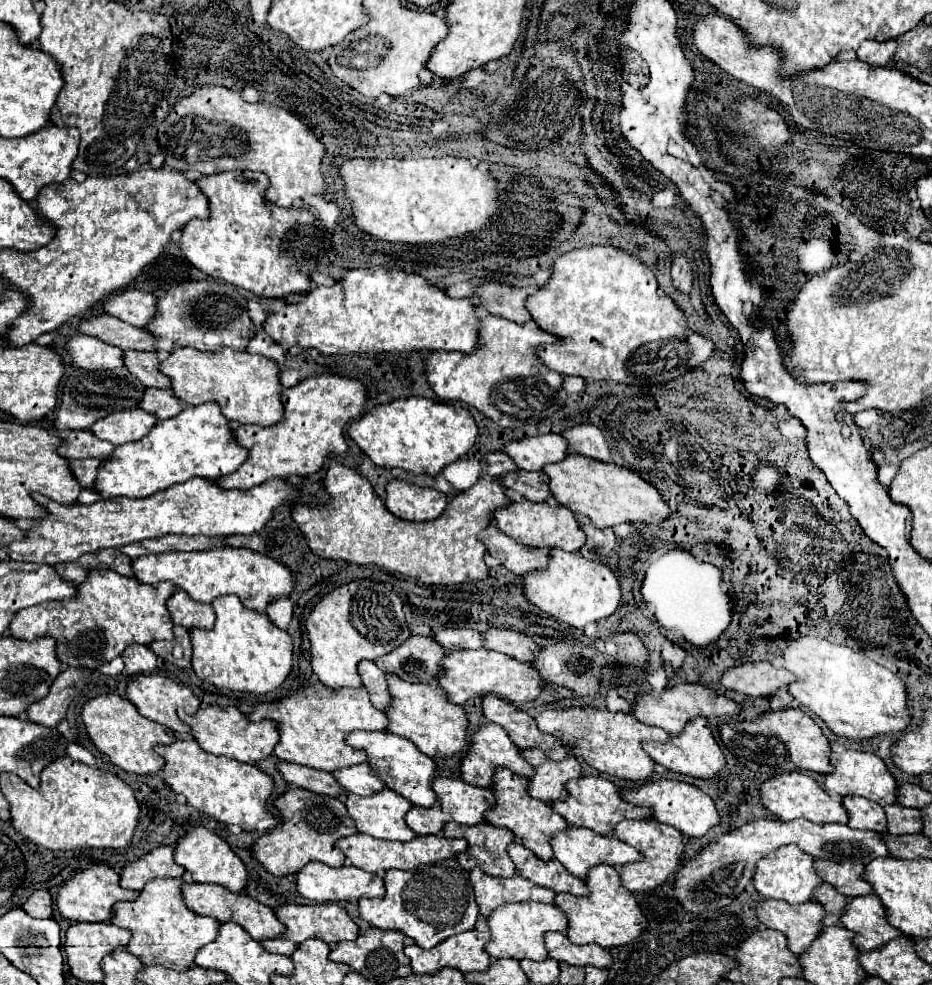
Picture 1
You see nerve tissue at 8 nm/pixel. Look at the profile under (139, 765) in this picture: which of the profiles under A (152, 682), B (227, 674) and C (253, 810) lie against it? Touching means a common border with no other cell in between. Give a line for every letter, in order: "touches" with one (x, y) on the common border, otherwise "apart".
A: touches (147, 717)
B: apart
C: touches (160, 754)

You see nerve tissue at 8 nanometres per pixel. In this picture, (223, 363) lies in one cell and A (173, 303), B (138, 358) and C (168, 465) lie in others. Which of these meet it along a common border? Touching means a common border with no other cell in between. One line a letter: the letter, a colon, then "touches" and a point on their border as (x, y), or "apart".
A: touches (208, 350)
B: touches (165, 374)
C: touches (220, 408)

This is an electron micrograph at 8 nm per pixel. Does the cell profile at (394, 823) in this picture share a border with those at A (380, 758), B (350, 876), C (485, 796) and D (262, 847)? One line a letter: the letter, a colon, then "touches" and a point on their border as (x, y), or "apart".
A: touches (401, 794)
B: apart
C: touches (407, 822)
D: touches (350, 815)

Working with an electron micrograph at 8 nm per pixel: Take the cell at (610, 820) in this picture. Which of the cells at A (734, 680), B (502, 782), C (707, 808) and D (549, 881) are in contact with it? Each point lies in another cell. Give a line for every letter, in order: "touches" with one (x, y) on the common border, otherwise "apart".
A: apart
B: touches (560, 815)
C: touches (636, 804)
D: apart

